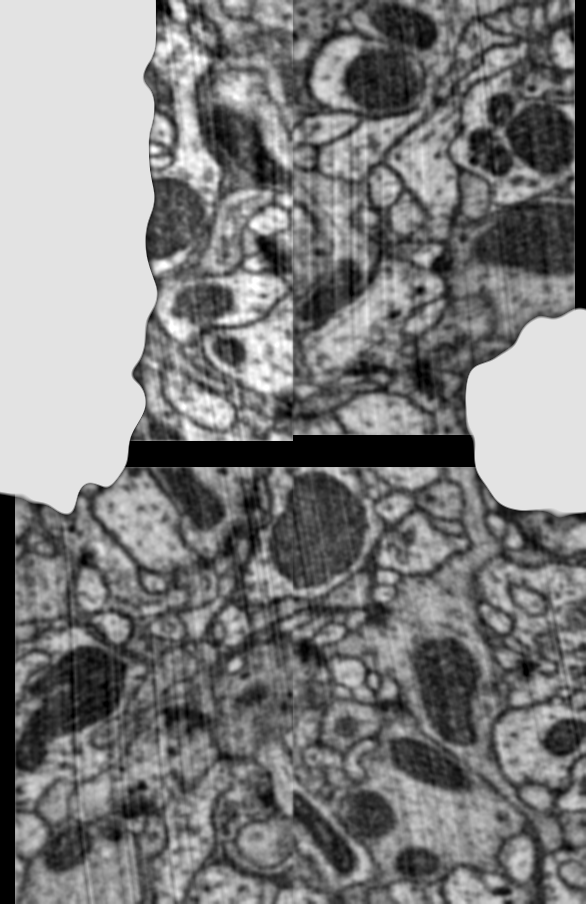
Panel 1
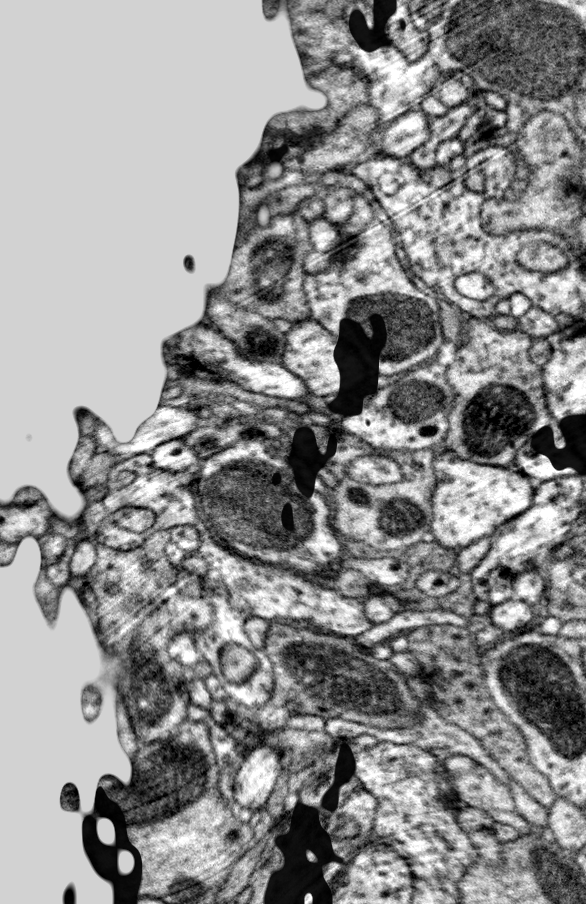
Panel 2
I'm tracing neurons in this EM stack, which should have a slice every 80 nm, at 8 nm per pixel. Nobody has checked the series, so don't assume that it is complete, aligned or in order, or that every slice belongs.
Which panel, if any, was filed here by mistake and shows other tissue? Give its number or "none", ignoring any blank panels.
none

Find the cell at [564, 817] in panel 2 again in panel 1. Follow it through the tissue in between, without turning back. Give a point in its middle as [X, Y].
[26, 833]

